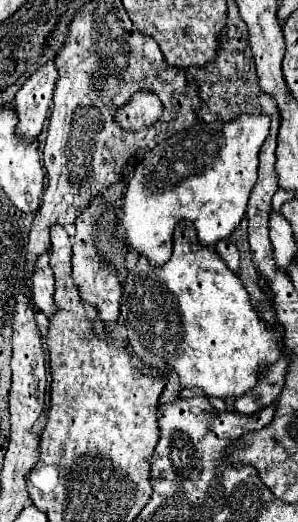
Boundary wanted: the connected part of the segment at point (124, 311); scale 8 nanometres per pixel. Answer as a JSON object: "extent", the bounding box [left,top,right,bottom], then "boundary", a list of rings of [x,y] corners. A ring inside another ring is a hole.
{"extent":[121,220,281,400],"boundary":[[[189,220],[177,224],[173,256],[165,266],[149,266],[145,258],[137,258],[135,268],[127,272],[121,296],[121,316],[125,318],[127,340],[141,362],[157,368],[159,374],[175,372],[181,386],[201,388],[207,396],[225,400],[249,392],[259,374],[281,356],[281,332],[275,326],[267,326],[255,314],[249,294],[237,274],[227,268],[215,250],[197,242],[195,226]]]}

